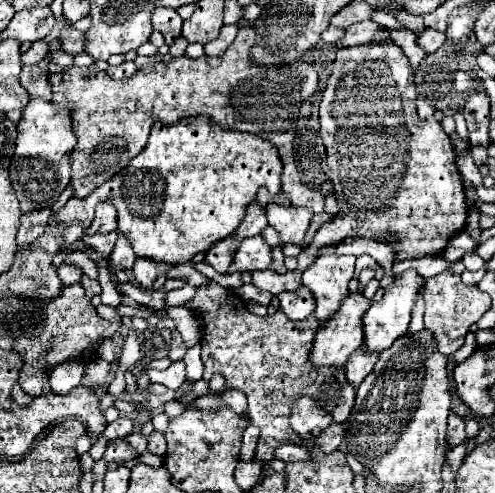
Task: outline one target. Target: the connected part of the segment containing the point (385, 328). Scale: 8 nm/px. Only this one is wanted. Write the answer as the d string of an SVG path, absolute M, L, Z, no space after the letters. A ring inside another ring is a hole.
M408 270L402 274L402 278L396 278L388 288L386 288L386 294L382 296L382 300L374 302L364 318L362 318L362 330L364 330L364 344L366 344L366 352L374 352L374 354L380 354L382 350L390 348L390 344L404 336L406 330L408 330L408 322L410 322L410 312L412 312L412 306L414 306L414 300L416 300L416 292L422 284L422 276L416 274L414 270Z

